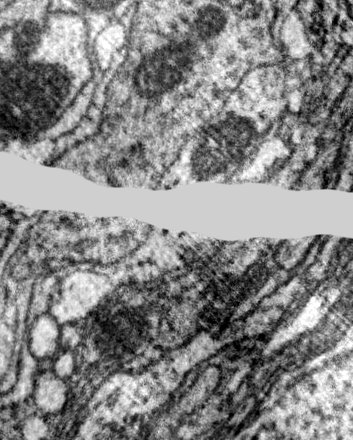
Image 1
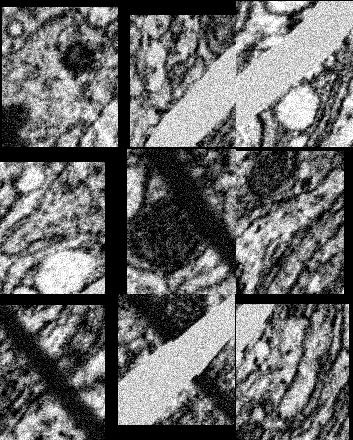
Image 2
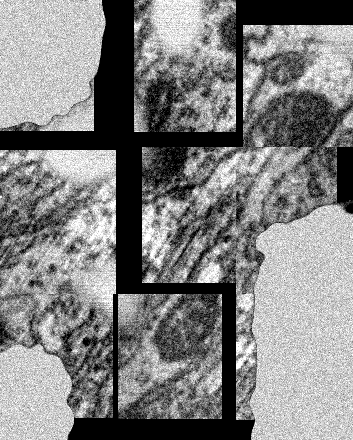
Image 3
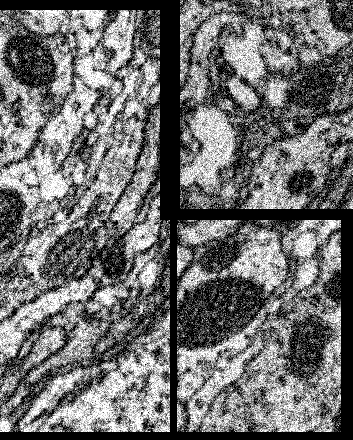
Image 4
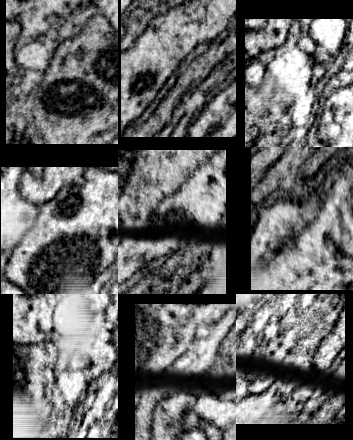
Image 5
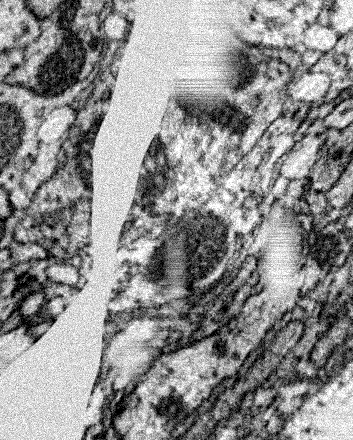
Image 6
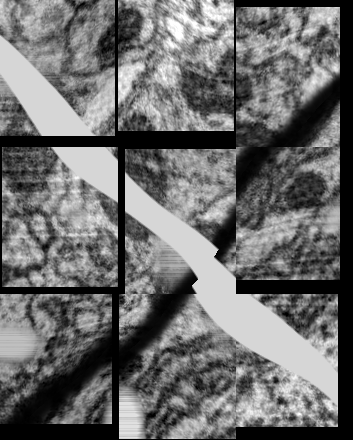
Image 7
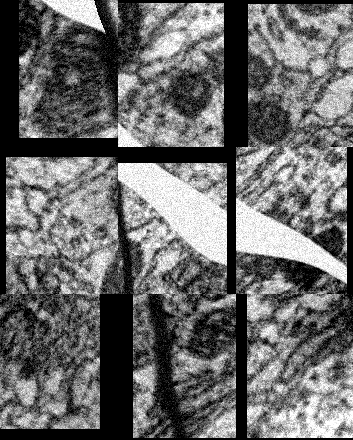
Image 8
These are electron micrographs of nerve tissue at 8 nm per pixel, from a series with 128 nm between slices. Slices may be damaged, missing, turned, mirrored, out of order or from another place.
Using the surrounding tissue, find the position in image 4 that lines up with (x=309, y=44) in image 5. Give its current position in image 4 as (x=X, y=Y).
(x=228, y=107)

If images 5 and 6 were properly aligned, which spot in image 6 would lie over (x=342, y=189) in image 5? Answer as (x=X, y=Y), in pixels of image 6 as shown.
(x=343, y=370)

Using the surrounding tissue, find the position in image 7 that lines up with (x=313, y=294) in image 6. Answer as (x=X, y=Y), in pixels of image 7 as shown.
(x=282, y=254)

